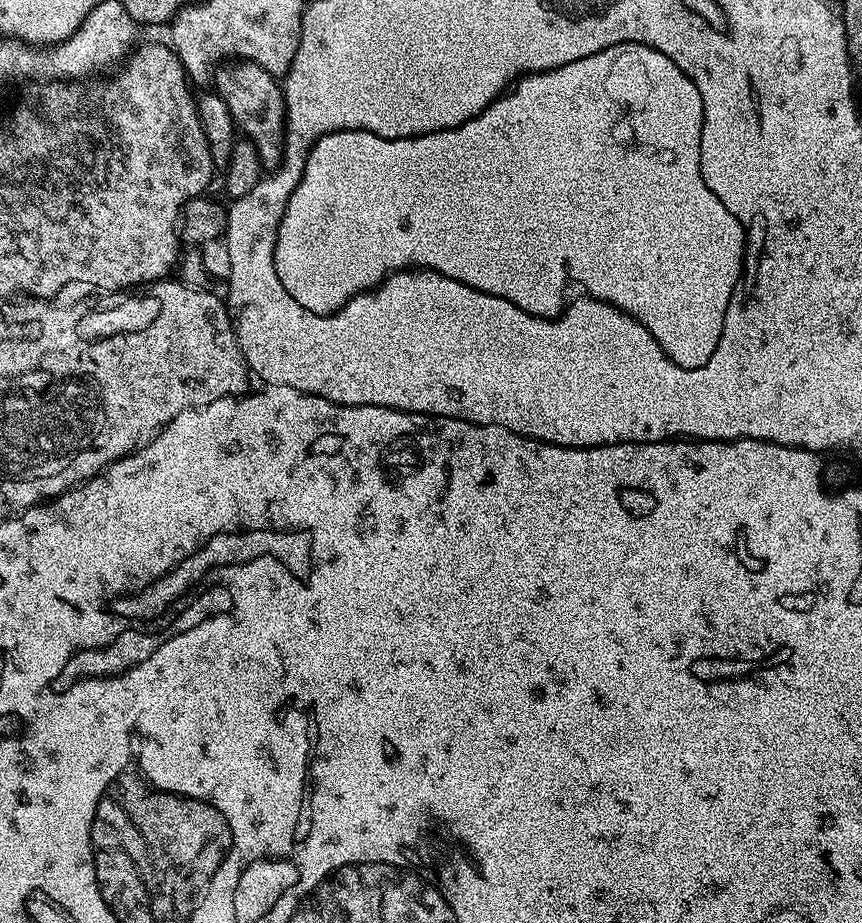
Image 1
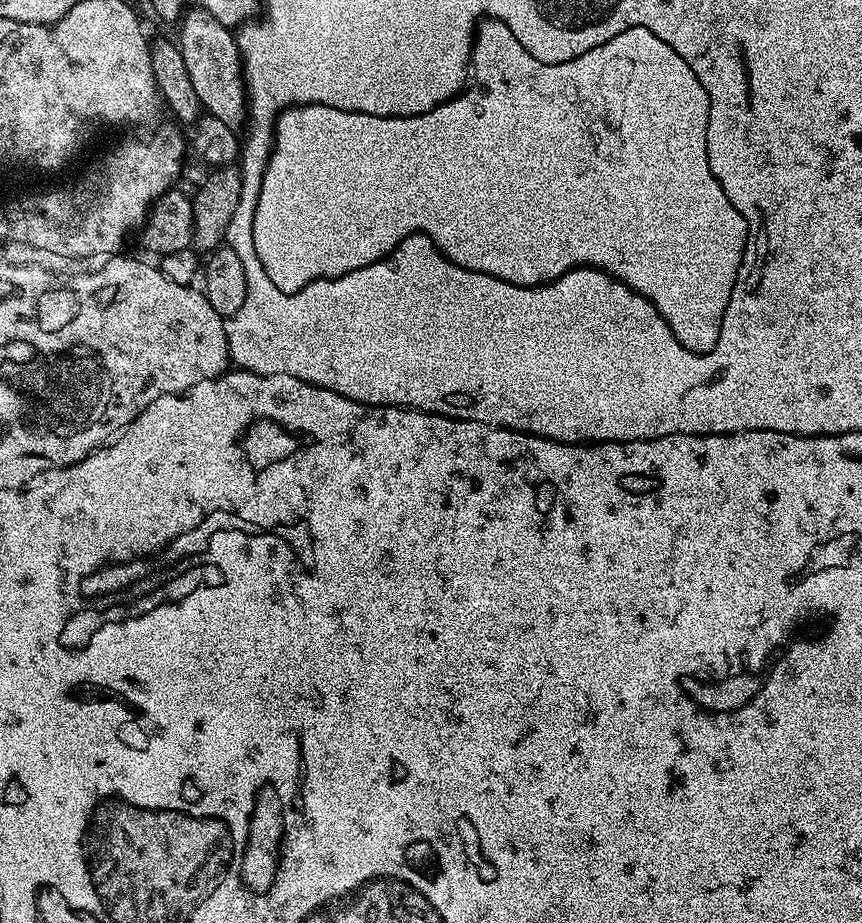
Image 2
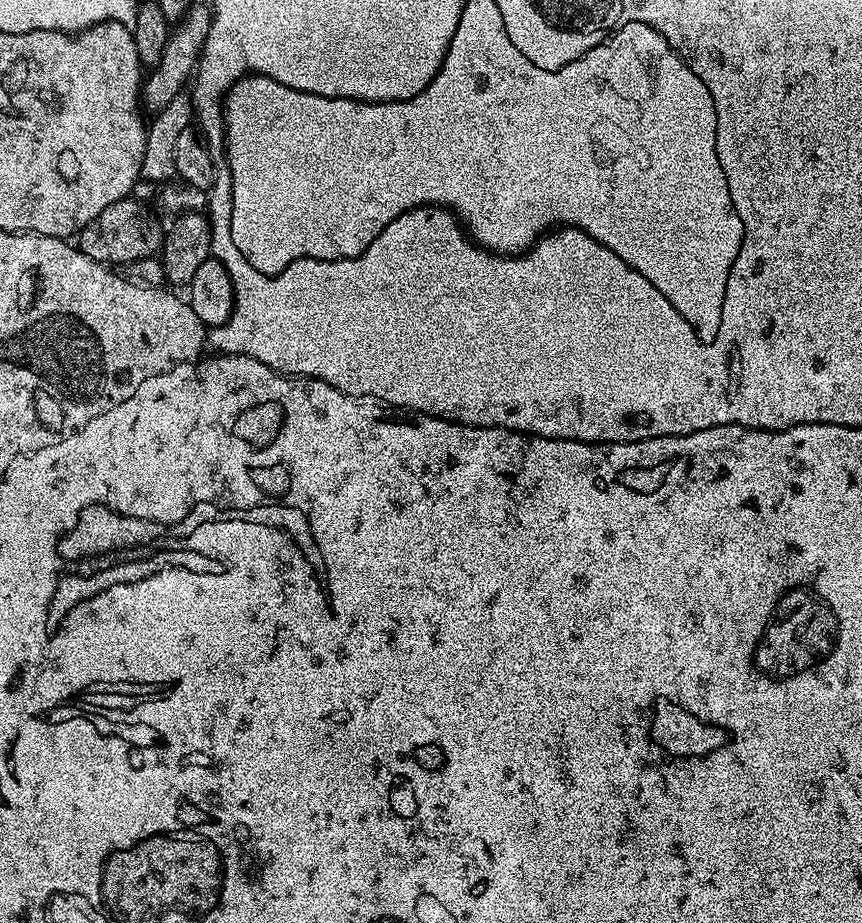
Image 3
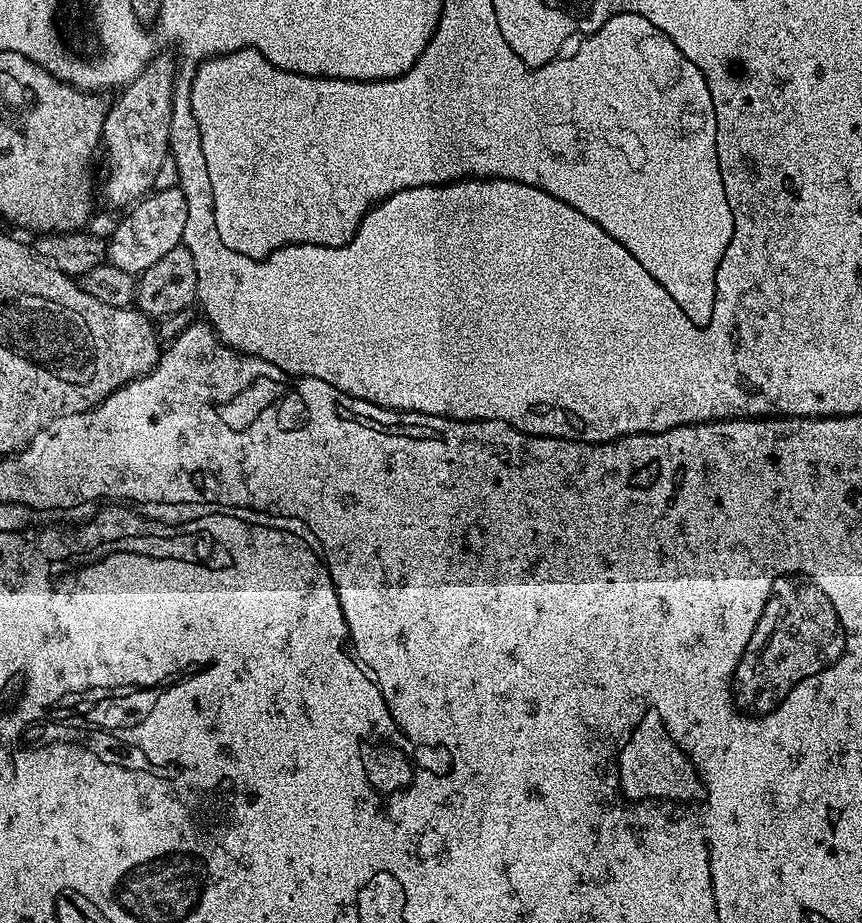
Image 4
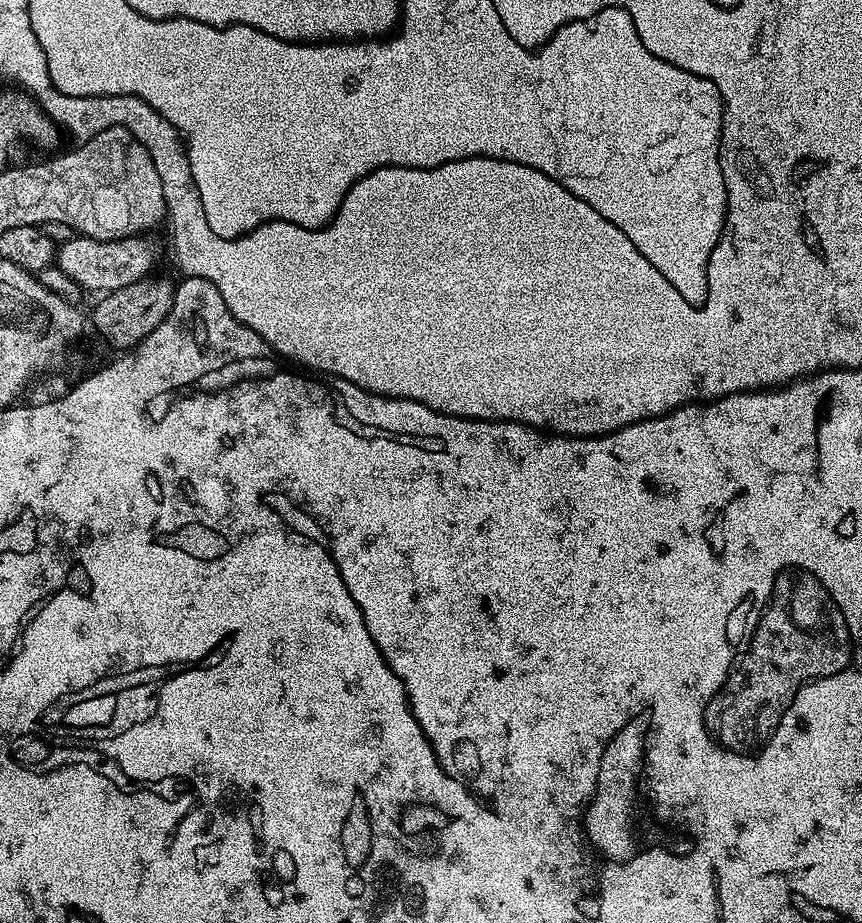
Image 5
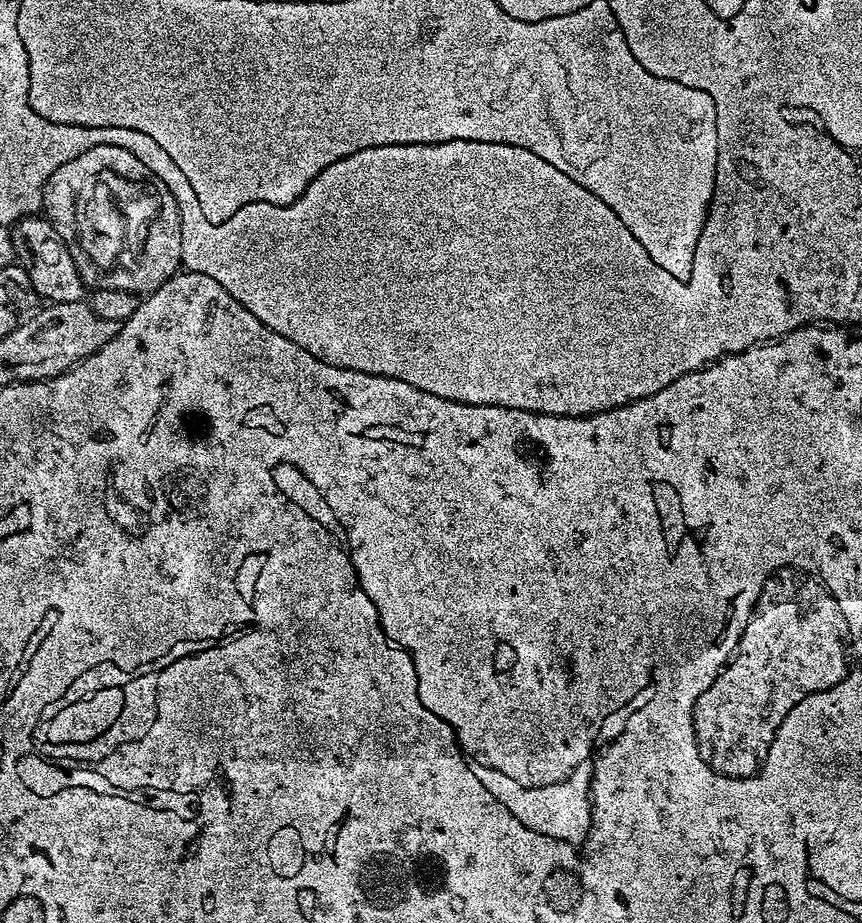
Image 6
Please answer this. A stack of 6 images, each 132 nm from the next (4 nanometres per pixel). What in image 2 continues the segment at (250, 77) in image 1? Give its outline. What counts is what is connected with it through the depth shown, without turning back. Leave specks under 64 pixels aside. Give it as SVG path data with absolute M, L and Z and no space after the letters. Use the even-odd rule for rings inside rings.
M189 8L179 21L180 36L178 43L182 62L186 62L186 71L190 74L190 82L198 93L200 107L205 113L218 118L223 125L235 130L245 127L248 114L246 89L244 86L244 69L240 48L236 45L233 29L222 26L210 14L201 8Z

